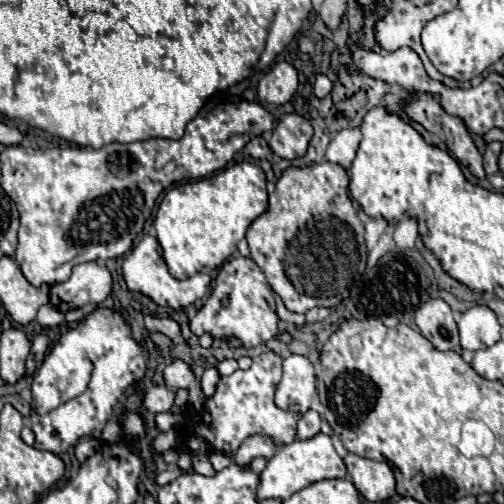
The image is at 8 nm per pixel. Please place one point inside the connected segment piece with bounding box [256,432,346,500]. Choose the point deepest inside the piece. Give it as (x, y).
(295, 465)

